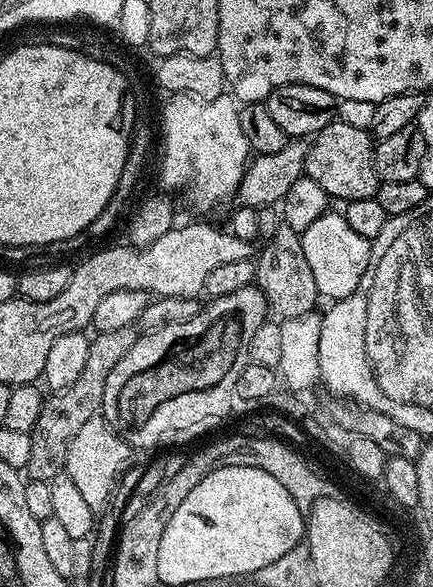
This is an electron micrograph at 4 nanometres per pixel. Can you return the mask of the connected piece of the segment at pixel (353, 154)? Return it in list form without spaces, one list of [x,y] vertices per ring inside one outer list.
[[[340,121],[329,123],[312,136],[308,144],[304,178],[316,181],[333,201],[341,199],[340,201],[350,203],[360,199],[372,199],[376,196],[379,186],[375,173],[374,146],[375,140],[368,130]]]

